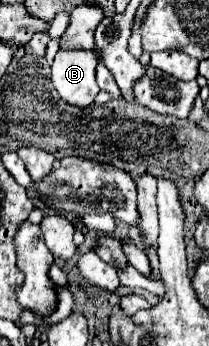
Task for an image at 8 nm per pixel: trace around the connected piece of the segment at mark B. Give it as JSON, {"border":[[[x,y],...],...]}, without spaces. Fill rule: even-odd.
{"border":[[[59,50],[51,64],[51,82],[63,100],[73,100],[73,106],[85,108],[99,94],[99,86],[95,80],[97,58],[91,50]]]}

